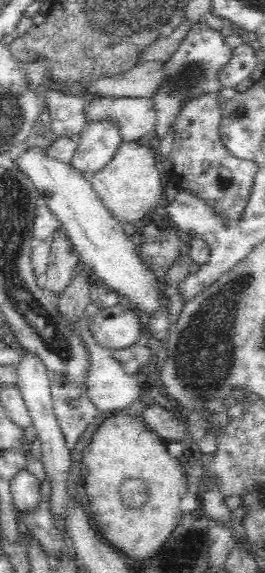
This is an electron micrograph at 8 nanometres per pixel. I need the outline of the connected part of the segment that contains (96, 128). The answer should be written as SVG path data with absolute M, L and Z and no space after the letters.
M100 120L89 124L70 163L78 172L90 176L112 160L122 142L118 122Z

